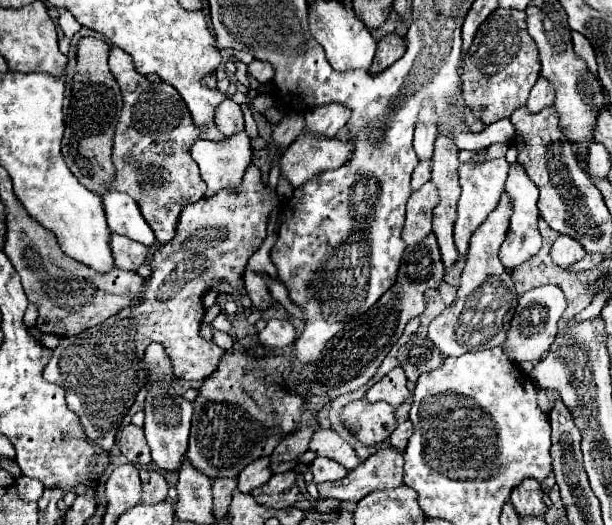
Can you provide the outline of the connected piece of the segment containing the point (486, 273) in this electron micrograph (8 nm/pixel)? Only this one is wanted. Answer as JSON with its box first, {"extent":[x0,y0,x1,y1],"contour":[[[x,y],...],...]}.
{"extent":[428,190,518,356],"contour":[[[504,190],[498,206],[488,214],[484,224],[474,232],[470,240],[470,252],[466,256],[466,266],[460,278],[456,302],[430,322],[428,338],[434,342],[436,348],[440,348],[444,356],[480,352],[486,348],[502,346],[506,342],[510,320],[514,316],[518,302],[518,292],[514,290],[512,276],[498,258],[498,248],[506,238],[510,216],[512,216],[512,202]]]}

